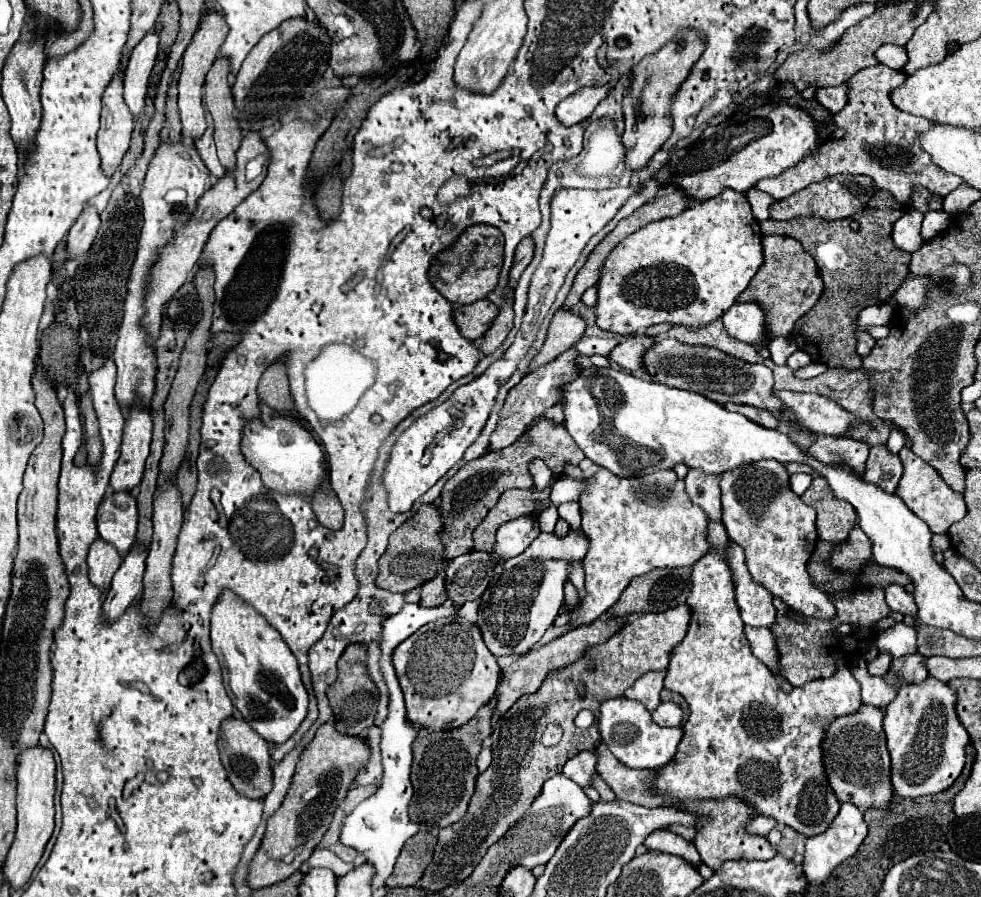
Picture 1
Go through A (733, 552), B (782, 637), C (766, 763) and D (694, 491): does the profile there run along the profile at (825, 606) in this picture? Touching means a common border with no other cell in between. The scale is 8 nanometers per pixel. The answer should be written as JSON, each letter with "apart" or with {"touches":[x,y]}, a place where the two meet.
{"A":{"touches":[749,570]},"B":{"touches":[821,617]},"C":{"touches":[726,531]},"D":{"touches":[720,499]}}

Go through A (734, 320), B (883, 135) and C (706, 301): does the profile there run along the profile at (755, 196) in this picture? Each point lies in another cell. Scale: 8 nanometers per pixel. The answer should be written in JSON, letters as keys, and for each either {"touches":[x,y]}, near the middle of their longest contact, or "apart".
{"A":"apart","B":{"touches":[765,192]},"C":{"touches":[750,207]}}

